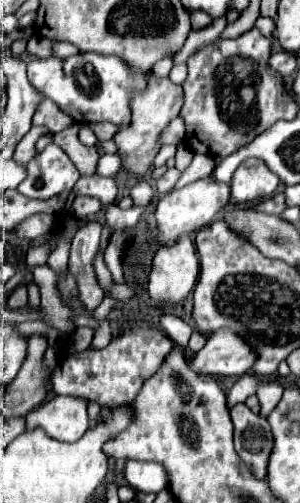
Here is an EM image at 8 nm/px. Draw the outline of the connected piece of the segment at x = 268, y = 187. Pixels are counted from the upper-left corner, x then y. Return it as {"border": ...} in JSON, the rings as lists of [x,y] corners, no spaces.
{"border":[[[245,160],[231,178],[233,204],[255,204],[269,198],[279,186],[279,178],[261,164],[261,160]]]}

